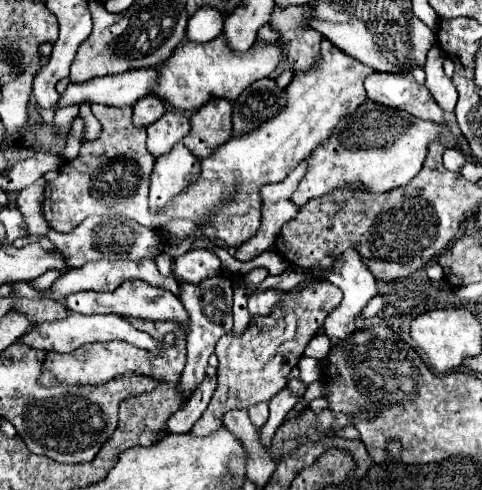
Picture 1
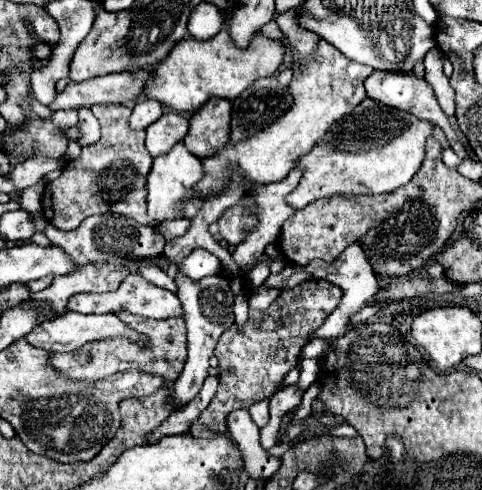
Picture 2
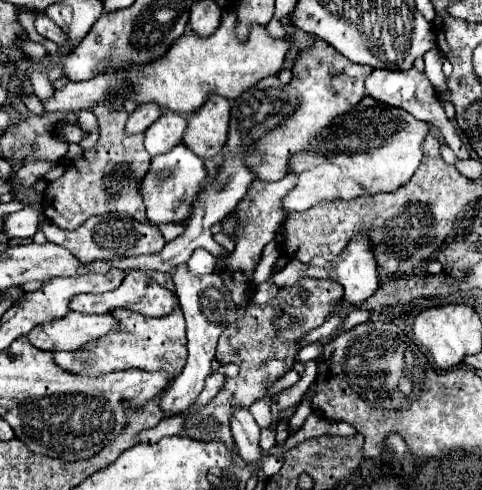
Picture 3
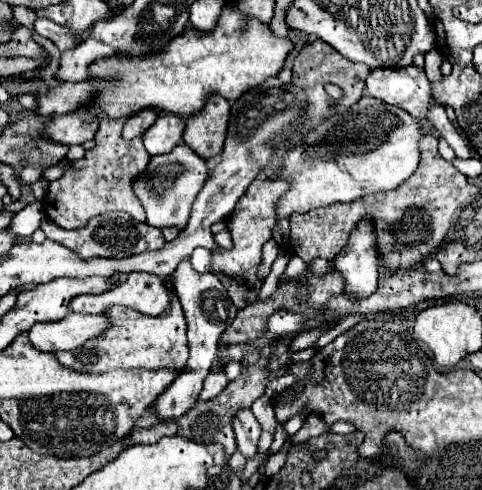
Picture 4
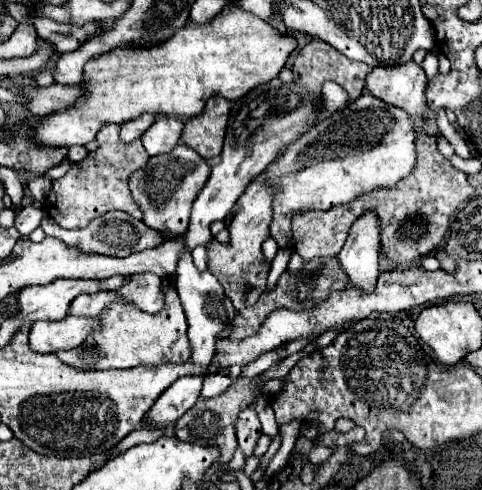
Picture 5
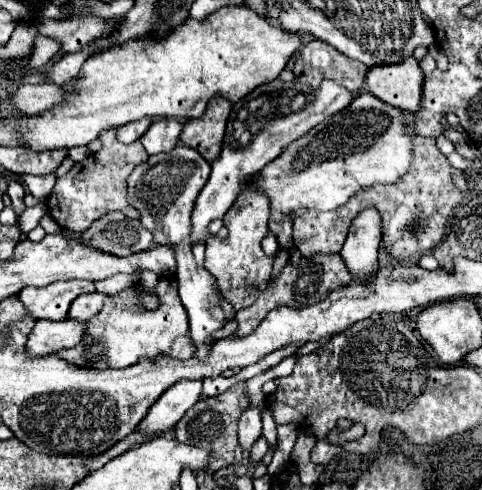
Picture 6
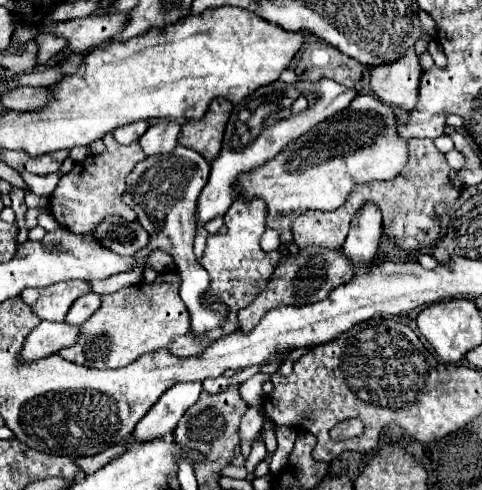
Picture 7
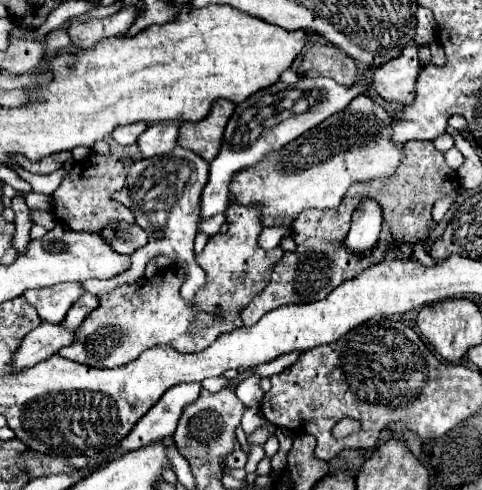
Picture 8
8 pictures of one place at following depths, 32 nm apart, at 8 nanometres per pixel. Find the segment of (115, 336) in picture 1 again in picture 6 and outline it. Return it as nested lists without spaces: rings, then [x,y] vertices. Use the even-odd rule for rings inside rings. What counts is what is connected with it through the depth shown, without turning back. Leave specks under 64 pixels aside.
[[[38,320],[36,326],[32,328],[26,348],[30,354],[54,354],[62,348],[74,348],[82,336],[86,334],[86,324],[84,320]]]

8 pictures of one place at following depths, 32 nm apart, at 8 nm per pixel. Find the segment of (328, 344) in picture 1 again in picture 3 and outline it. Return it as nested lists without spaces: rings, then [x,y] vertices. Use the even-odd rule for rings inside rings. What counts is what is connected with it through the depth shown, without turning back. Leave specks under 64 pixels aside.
[[[312,342],[312,344],[306,344],[300,352],[296,355],[296,361],[306,362],[306,360],[316,360],[322,352],[324,344],[322,342]]]

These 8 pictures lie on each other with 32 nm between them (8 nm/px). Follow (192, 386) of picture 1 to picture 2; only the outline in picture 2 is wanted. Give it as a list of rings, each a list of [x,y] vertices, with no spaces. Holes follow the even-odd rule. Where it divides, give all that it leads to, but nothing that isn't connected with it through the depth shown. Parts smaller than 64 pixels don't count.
[[[176,274],[176,286],[178,286],[178,298],[184,306],[184,318],[186,318],[186,326],[188,326],[188,360],[186,366],[180,374],[180,378],[174,384],[174,392],[176,392],[176,406],[184,406],[188,404],[202,388],[204,378],[208,376],[208,360],[214,354],[216,342],[218,338],[224,334],[224,330],[228,330],[234,324],[234,314],[232,314],[232,304],[234,304],[234,294],[230,290],[228,280],[220,278],[220,276],[206,276],[198,282]]]

